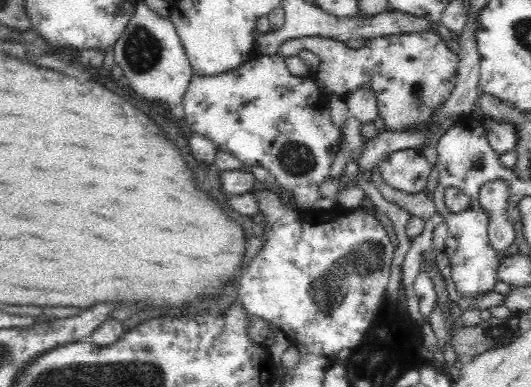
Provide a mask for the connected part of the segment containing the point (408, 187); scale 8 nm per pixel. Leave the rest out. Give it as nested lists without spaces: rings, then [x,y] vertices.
[[[418,148],[394,150],[378,167],[386,184],[402,192],[416,194],[424,191],[432,166]]]

